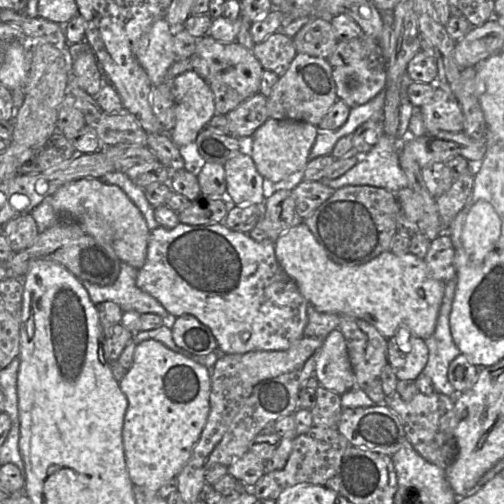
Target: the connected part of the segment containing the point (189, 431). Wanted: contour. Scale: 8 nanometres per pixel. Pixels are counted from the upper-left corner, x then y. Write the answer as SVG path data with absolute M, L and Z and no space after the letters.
M147 339L136 345L132 366L119 381L119 388L128 402L122 428L126 469L133 486L153 498L163 484L177 477L199 440L210 411L210 371L161 342Z

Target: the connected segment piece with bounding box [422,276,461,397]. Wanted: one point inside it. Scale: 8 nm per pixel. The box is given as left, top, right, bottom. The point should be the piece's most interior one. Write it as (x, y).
(442, 350)

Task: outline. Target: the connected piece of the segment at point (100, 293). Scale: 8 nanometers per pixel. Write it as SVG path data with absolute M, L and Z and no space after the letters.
M122 262L117 280L108 286L101 286L89 281L81 281L91 301L97 305L105 301L116 303L123 312L136 311L140 314L152 313L164 318L166 323L172 316L153 296L136 285L138 269Z

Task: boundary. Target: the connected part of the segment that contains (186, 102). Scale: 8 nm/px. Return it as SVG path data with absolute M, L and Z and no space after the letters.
M190 69L176 76L173 81L175 100L175 126L167 132L173 143L186 146L196 137L216 114L213 92L207 81Z

